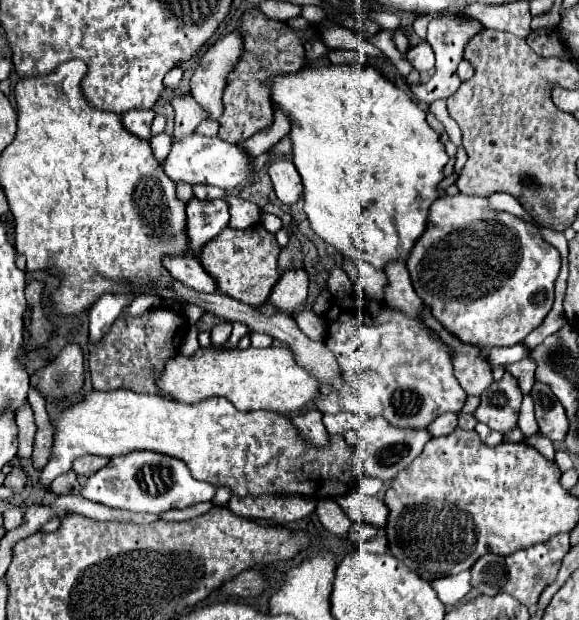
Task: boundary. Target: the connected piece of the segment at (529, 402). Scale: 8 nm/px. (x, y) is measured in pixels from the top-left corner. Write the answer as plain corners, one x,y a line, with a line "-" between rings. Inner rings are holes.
529,395
523,397
523,405
521,405
521,409
519,409
519,423
517,423
517,425
519,425
519,429
523,431
525,437
531,437
533,433
539,431
537,421
535,421
535,417
533,417
533,399
531,399

